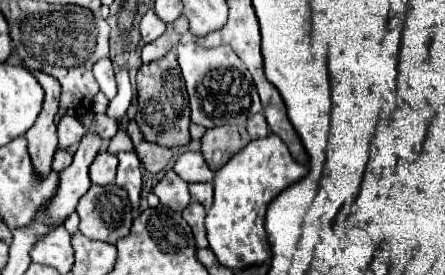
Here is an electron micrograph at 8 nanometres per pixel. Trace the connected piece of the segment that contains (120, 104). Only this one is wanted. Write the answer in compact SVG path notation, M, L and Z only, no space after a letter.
M126 70L116 72L116 82L118 82L118 94L114 96L114 100L110 100L110 108L106 114L120 120L126 114L132 100L132 86L128 80L128 72Z

